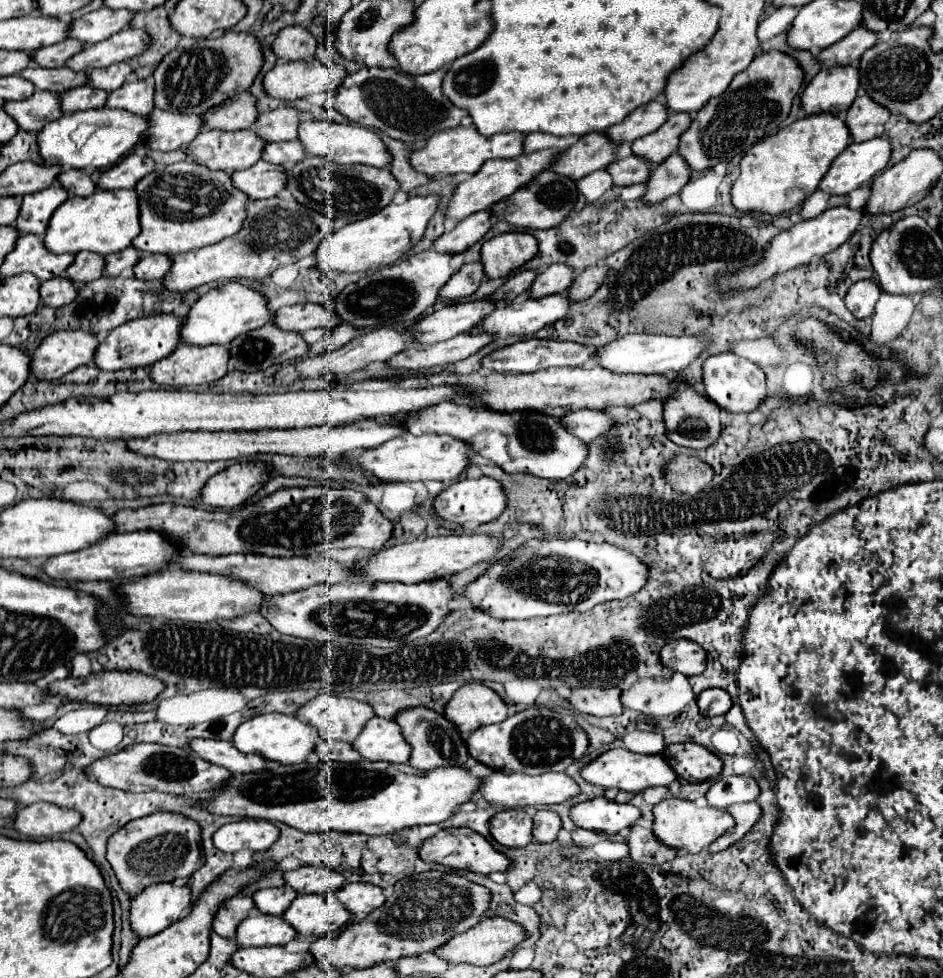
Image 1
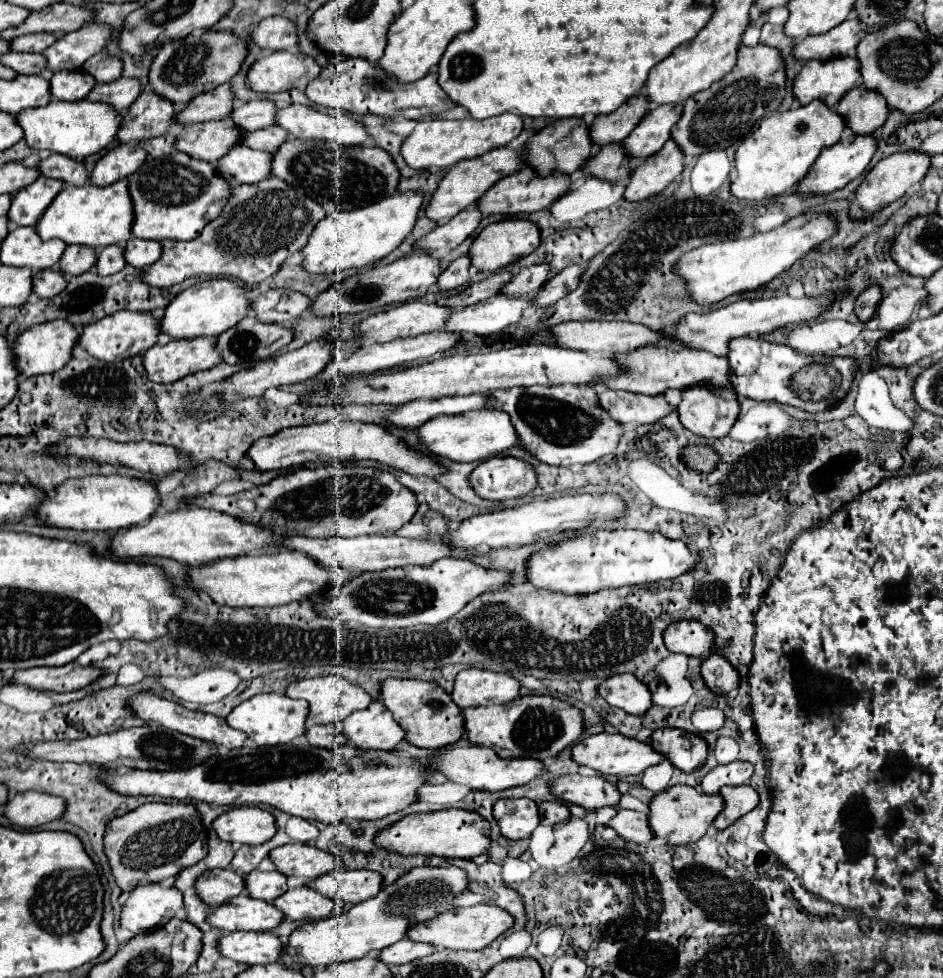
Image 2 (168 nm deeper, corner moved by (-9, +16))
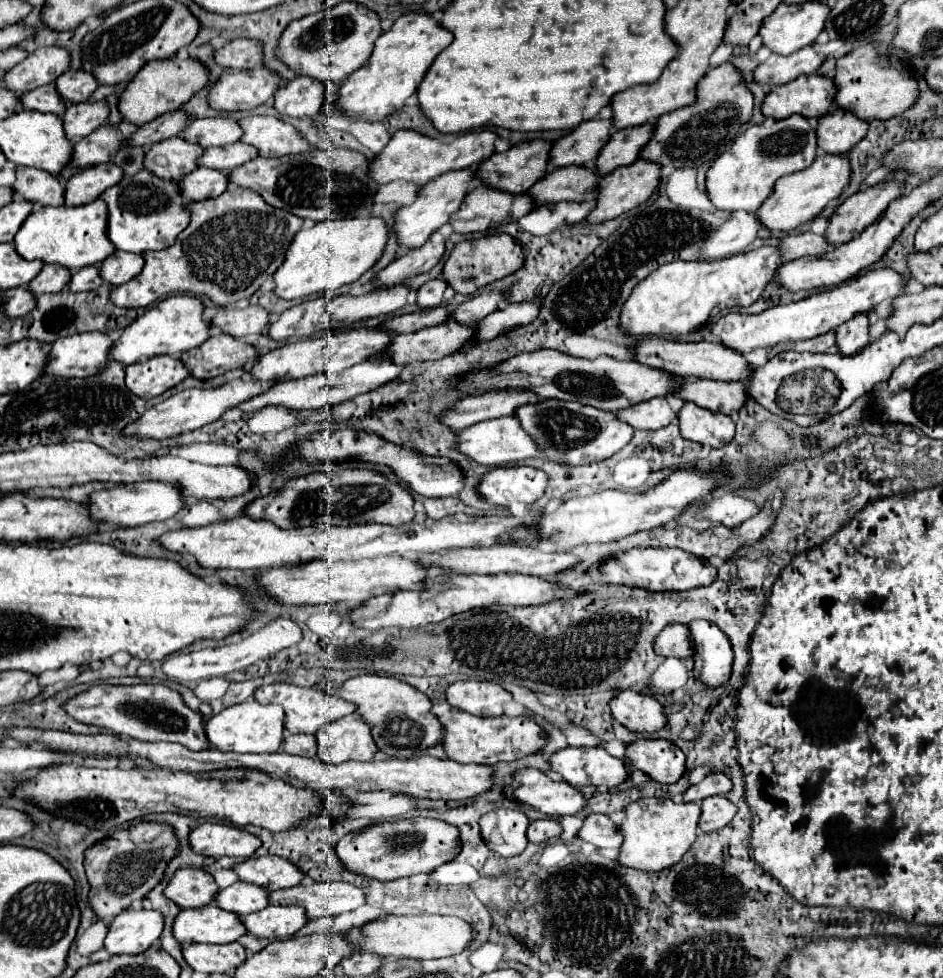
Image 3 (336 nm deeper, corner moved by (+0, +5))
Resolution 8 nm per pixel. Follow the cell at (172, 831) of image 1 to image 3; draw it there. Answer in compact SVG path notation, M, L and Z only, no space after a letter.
M143 821L133 827L115 831L111 837L95 843L85 851L85 871L91 883L89 901L99 919L115 917L133 901L143 899L163 881L169 861L179 853L179 837L165 823Z

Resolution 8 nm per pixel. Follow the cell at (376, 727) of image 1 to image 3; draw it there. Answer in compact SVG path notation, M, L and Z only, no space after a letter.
M359 713L327 723L317 733L317 758L329 765L345 761L371 761L377 753L371 729Z

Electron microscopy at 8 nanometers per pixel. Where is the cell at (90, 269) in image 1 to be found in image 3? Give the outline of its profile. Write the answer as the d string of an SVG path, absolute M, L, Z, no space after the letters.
M43 267L41 273L29 283L29 291L35 295L41 293L59 293L71 281L71 271L63 271L63 267Z

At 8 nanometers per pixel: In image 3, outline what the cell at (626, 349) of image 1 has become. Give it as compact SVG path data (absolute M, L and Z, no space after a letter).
M875 269L867 271L857 279L831 287L827 291L819 291L809 295L807 299L787 303L787 305L773 305L757 315L745 313L727 313L719 317L711 325L711 335L719 339L725 347L735 347L735 351L743 351L743 355L759 349L759 347L773 347L785 341L799 341L823 335L831 329L837 329L841 323L851 319L855 313L869 311L871 307L879 305L881 301L891 301L903 293L903 279L893 269Z

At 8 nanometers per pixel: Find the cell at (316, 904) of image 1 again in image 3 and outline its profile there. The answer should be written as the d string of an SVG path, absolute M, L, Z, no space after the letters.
M269 905L263 911L243 917L243 925L247 927L247 931L251 935L267 937L267 939L291 937L301 927L305 927L307 921L309 919L307 919L303 907L295 907L295 905L287 905L287 907Z

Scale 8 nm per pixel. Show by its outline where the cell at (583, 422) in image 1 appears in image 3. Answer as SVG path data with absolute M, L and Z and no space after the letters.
M649 399L647 403L637 403L635 407L627 407L627 411L615 413L619 419L625 419L633 429L661 429L667 427L677 415L669 407L667 399Z

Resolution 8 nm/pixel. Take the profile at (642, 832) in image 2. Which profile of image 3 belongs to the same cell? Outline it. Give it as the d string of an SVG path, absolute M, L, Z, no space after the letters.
M591 813L583 821L583 827L579 831L579 839L593 843L599 849L605 849L605 847L619 849L623 843L623 835L619 835L619 825L601 813Z

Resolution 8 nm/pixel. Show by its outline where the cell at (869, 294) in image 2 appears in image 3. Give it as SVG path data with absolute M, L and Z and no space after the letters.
M867 313L855 315L855 319L849 319L843 323L843 327L837 327L837 345L843 355L859 353L869 343L869 317Z

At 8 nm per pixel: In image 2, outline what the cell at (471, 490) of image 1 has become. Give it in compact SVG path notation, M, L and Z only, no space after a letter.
M494 456L484 460L470 476L472 488L486 500L510 500L530 494L536 484L534 468L512 456Z

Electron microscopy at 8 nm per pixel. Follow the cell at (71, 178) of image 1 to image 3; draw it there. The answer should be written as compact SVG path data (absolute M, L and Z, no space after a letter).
M17 167L17 181L13 185L15 193L21 193L27 201L37 205L63 205L65 189L59 185L57 177L35 167Z

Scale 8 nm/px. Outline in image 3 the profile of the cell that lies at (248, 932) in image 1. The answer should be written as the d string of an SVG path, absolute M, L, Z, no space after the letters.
M217 903L193 911L181 909L173 925L173 935L179 943L231 943L247 933L239 919L231 911L223 911Z

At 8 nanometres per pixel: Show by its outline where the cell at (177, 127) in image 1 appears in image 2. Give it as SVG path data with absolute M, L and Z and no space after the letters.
M146 88L126 110L126 114L122 114L122 122L114 140L118 144L128 144L162 136L174 124L174 116L176 108L172 102L156 96L150 88Z

